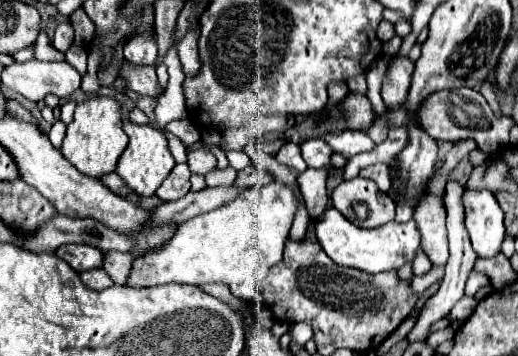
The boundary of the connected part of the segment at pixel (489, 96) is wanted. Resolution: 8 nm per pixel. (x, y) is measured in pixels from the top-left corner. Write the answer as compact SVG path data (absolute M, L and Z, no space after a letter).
M489 81L483 82L480 90L481 94L485 97L494 114L498 117L502 116L500 110L500 104L498 102L496 94L494 94L493 85Z

